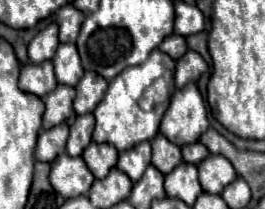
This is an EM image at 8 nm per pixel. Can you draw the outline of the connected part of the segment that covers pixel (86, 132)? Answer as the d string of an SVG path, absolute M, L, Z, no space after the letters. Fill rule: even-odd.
M92 114L76 116L76 122L70 126L66 152L70 152L70 156L80 156L86 144L90 144L92 140L92 132L94 132L94 116Z

